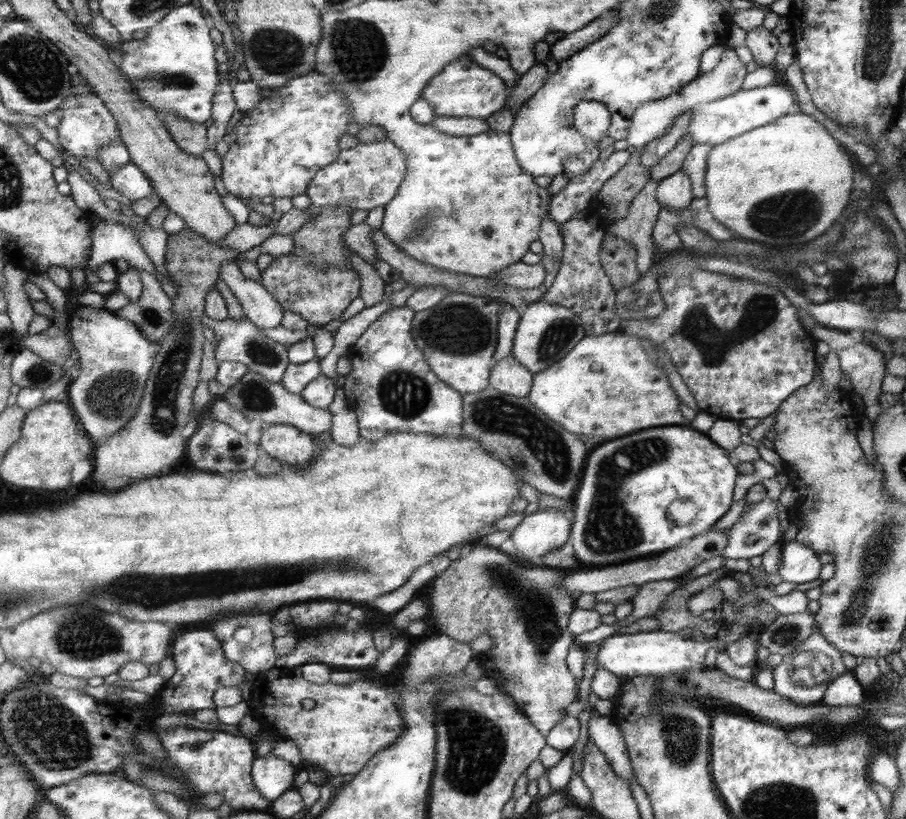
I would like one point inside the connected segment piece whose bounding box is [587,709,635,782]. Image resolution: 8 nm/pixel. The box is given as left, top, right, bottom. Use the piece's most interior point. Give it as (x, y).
(602, 732)

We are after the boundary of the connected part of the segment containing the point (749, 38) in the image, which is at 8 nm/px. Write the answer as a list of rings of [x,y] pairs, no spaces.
[[[759,25],[746,32],[744,45],[751,52],[750,67],[767,67],[770,62],[774,62],[773,57],[780,44],[769,30]]]

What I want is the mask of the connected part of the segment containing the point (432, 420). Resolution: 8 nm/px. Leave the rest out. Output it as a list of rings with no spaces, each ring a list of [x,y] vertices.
[[[404,306],[383,311],[348,349],[352,369],[344,376],[342,391],[365,441],[375,442],[388,432],[451,438],[463,435],[463,394],[442,383],[413,344],[409,334],[413,313]]]

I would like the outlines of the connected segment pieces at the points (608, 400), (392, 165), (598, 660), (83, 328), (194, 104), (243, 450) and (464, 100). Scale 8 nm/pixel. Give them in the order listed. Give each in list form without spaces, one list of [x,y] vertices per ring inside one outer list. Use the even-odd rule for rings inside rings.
[[[625,328],[597,336],[585,334],[559,362],[533,375],[526,397],[535,409],[558,422],[565,430],[593,438],[603,436],[603,440],[611,440],[653,426],[686,426],[688,422],[679,412],[678,398],[666,376],[660,373],[655,363],[649,359],[638,337],[626,332]]]
[[[387,139],[358,144],[339,152],[335,163],[321,168],[307,185],[305,196],[310,205],[318,208],[347,208],[347,210],[367,210],[389,203],[398,194],[399,183],[407,174],[407,160],[403,150],[397,149]]]
[[[637,632],[635,634],[623,634],[606,638],[600,642],[595,653],[594,665],[609,671],[619,680],[627,680],[633,676],[665,677],[665,674],[679,674],[683,671],[701,669],[705,652],[709,650],[709,644],[705,642],[693,642],[689,638],[683,638],[683,632],[671,634],[671,632]]]
[[[79,306],[71,313],[69,322],[72,342],[81,364],[80,375],[67,388],[69,398],[82,430],[87,432],[87,436],[91,436],[93,445],[96,442],[105,443],[112,436],[119,434],[138,412],[146,388],[146,380],[150,376],[155,355],[158,354],[159,343],[147,340],[137,325],[119,318],[114,312],[105,308]]]
[[[187,3],[172,9],[163,19],[147,30],[147,35],[142,39],[131,39],[121,42],[117,53],[119,54],[118,65],[128,76],[130,85],[145,102],[156,112],[161,122],[162,116],[173,113],[188,121],[203,124],[210,117],[211,95],[217,84],[217,62],[213,60],[213,42],[207,36],[209,26],[205,24],[203,14],[195,5]]]
[[[207,422],[204,426],[198,424],[195,432],[189,437],[187,441],[187,458],[193,464],[193,468],[203,472],[215,474],[227,474],[227,472],[243,472],[251,470],[256,463],[258,444],[247,441],[246,435],[239,434],[227,424],[223,422]]]
[[[462,56],[443,67],[423,88],[423,97],[432,107],[435,116],[477,117],[486,119],[493,112],[502,110],[506,102],[506,84],[490,69],[475,64],[469,56]]]

